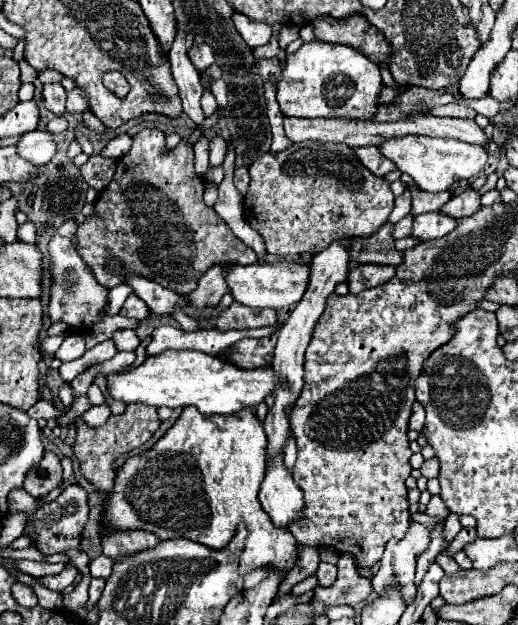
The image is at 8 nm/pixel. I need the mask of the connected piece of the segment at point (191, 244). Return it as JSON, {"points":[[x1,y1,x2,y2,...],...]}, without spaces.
{"points":[[155,128,143,130,133,136,131,150,117,160,117,172,111,184,99,194,99,200,95,202,97,214,85,218,85,222,79,226,77,252,85,264,93,268,97,282,107,288,121,284,121,278,109,276,105,272,105,260,119,258,125,260,125,268,133,268,137,274,149,276,149,280,155,280,173,292,181,292,183,296,197,288,199,278,213,264,255,264,257,254,231,232,231,228,217,216,213,208,203,204,203,192,205,182,193,168,193,148,185,144,185,138,175,150,165,152,165,134]]}

